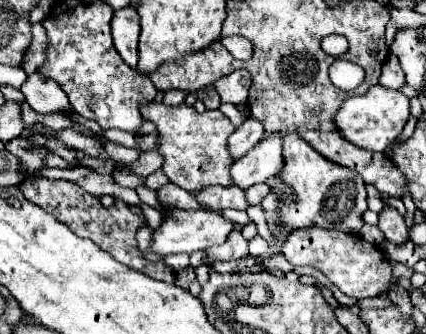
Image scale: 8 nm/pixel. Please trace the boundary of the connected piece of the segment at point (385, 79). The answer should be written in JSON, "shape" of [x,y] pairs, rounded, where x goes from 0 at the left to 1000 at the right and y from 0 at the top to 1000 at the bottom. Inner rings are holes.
{"shape":[[[913,162],[904,192],[899,192],[890,251],[904,263],[918,263],[918,269],[937,269],[951,251],[951,228],[946,228],[946,210],[937,198],[937,180],[923,162]]]}

